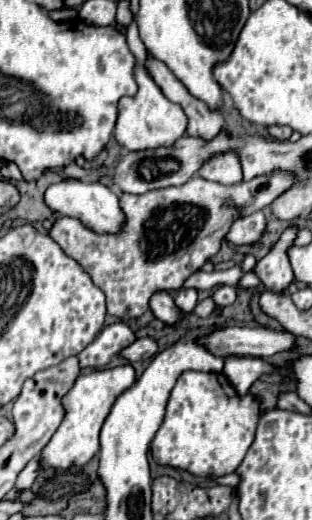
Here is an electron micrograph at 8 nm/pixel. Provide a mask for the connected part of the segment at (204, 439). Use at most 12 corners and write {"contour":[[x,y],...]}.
{"contour":[[184,372],[150,444],[160,466],[232,474],[260,398]]}

